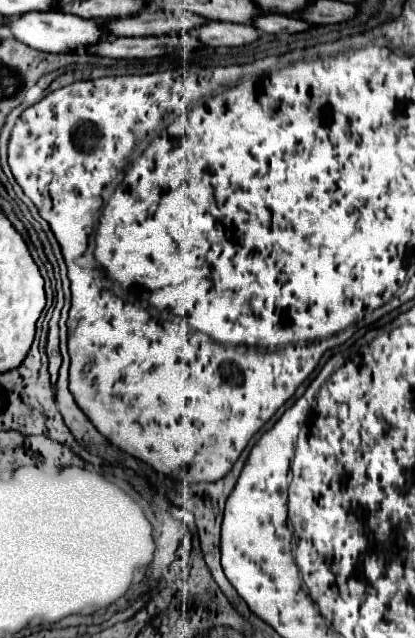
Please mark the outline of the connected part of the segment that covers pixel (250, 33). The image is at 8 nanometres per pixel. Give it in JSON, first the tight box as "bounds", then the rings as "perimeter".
{"bounds":[192,20,258,46],"perimeter":[[[208,20],[198,26],[192,36],[196,36],[204,46],[244,46],[258,38],[258,30],[252,24]]]}

